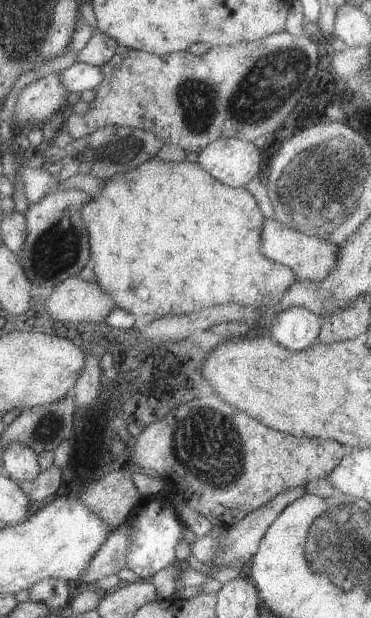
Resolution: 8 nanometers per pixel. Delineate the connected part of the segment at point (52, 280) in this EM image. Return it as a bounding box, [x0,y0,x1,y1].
[18,189,90,289]

